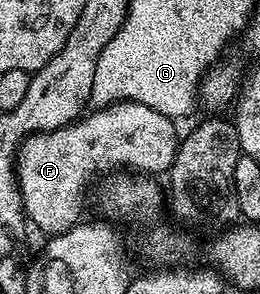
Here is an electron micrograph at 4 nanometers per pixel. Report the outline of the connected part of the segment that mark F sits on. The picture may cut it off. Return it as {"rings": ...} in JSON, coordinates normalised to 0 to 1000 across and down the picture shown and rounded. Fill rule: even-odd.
{"rings":[[[442,344],[400,371],[358,367],[335,391],[235,439],[123,456],[81,480],[62,527],[62,619],[77,629],[96,741],[119,762],[127,752],[169,799],[250,793],[312,748],[323,667],[335,663],[369,588],[392,585],[396,575],[442,578],[450,568],[558,595],[604,595],[600,588],[615,585],[627,592],[646,582],[673,548],[677,517],[692,510],[700,476],[696,456],[677,456],[677,425],[681,415],[665,401],[623,391],[623,378],[592,378],[592,364],[562,364],[512,344]]]}

